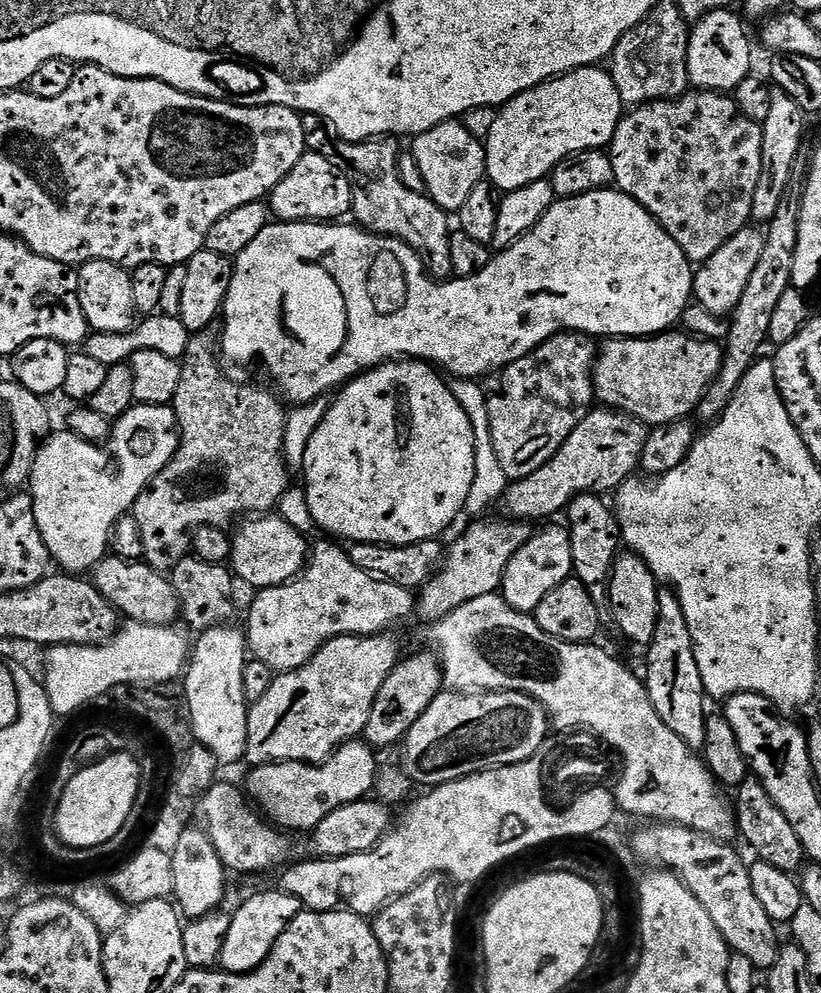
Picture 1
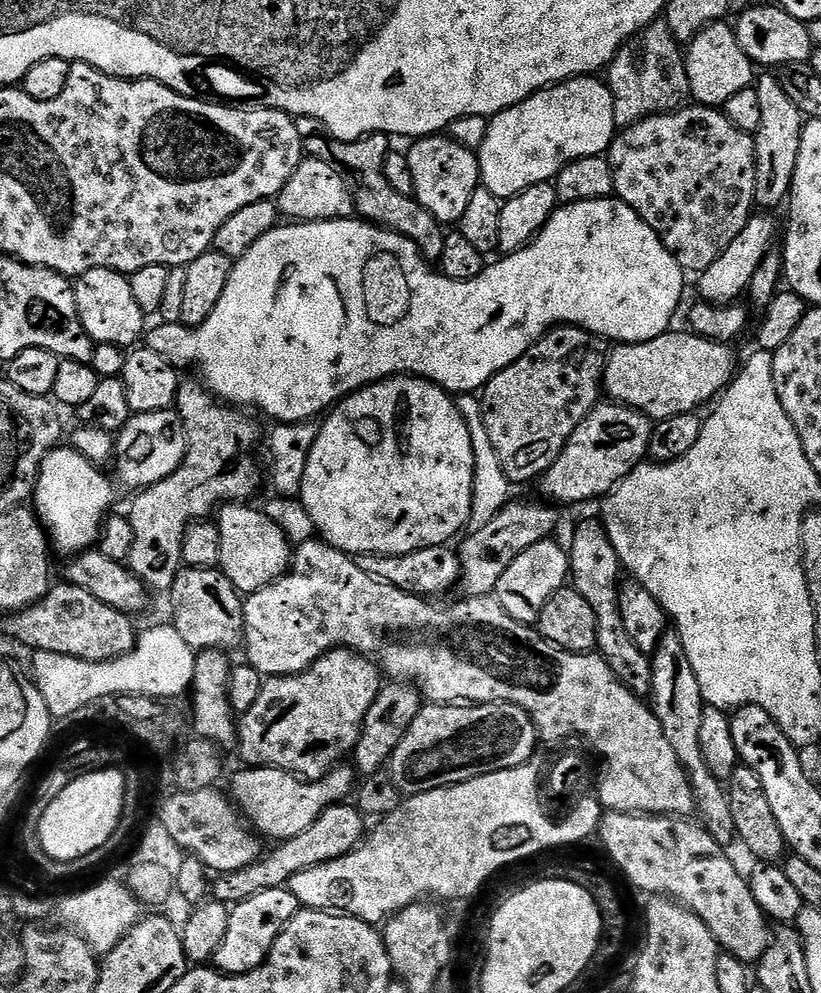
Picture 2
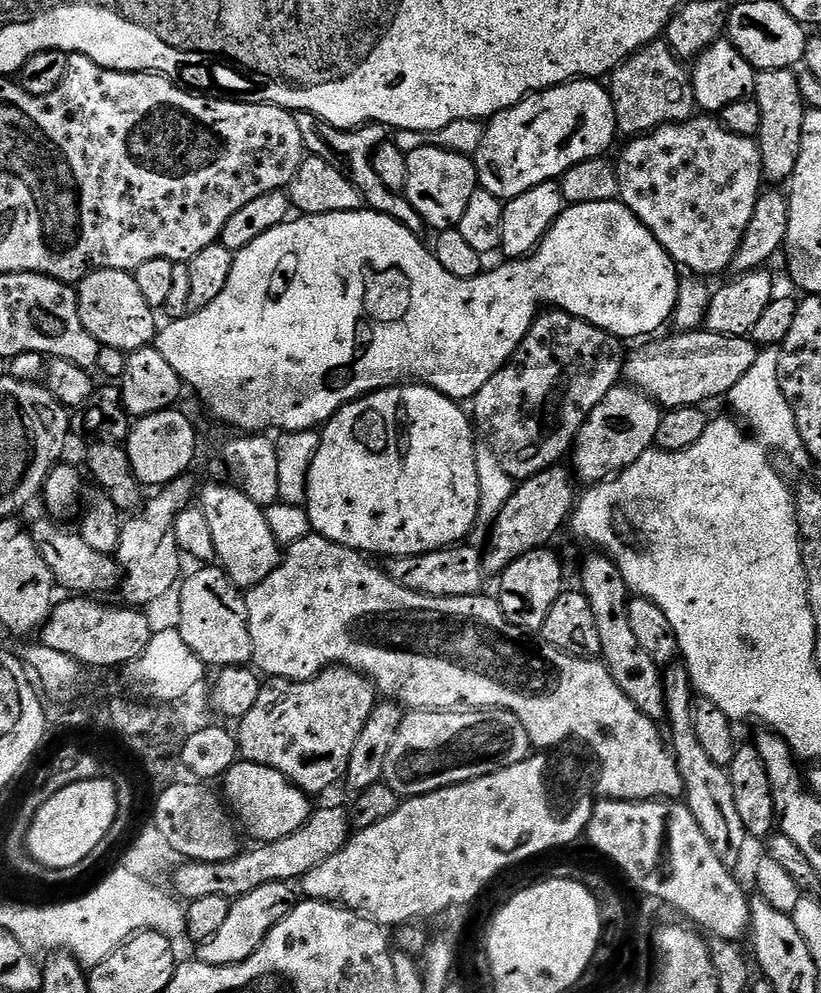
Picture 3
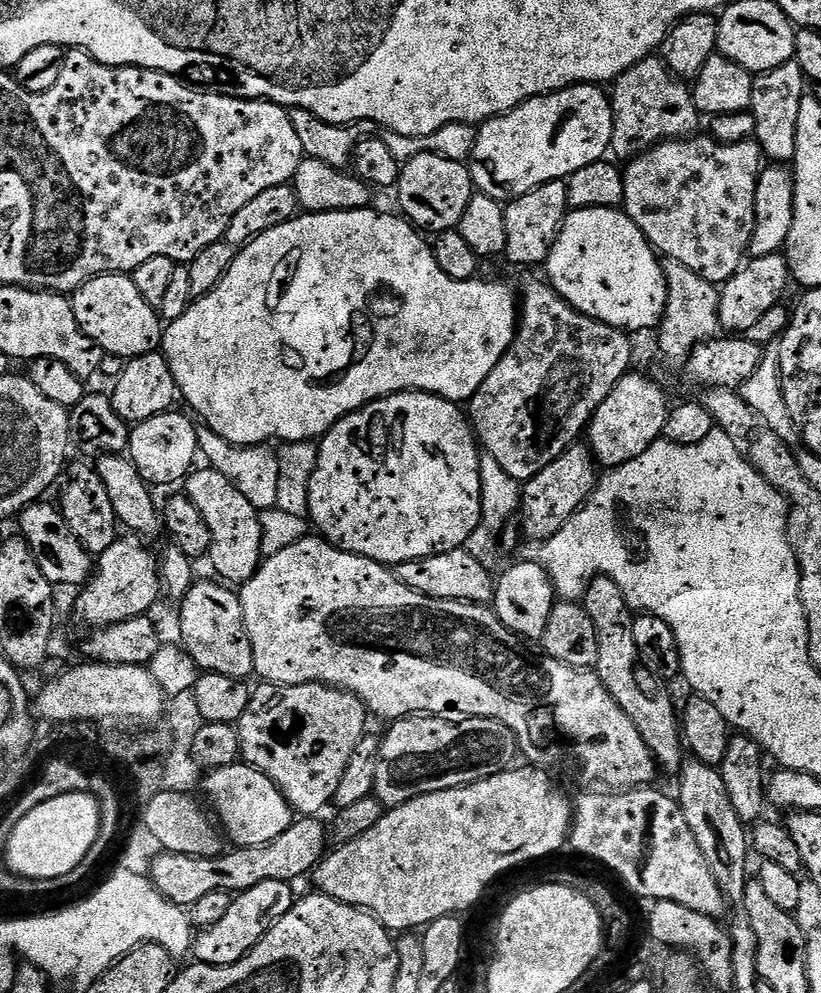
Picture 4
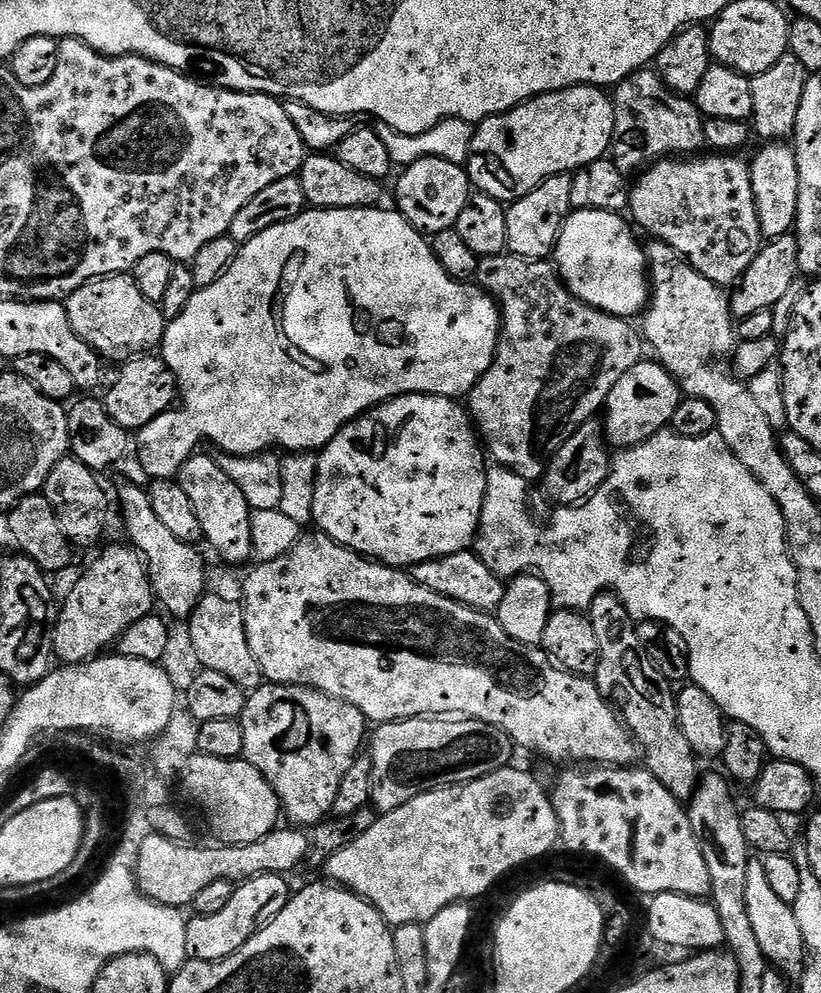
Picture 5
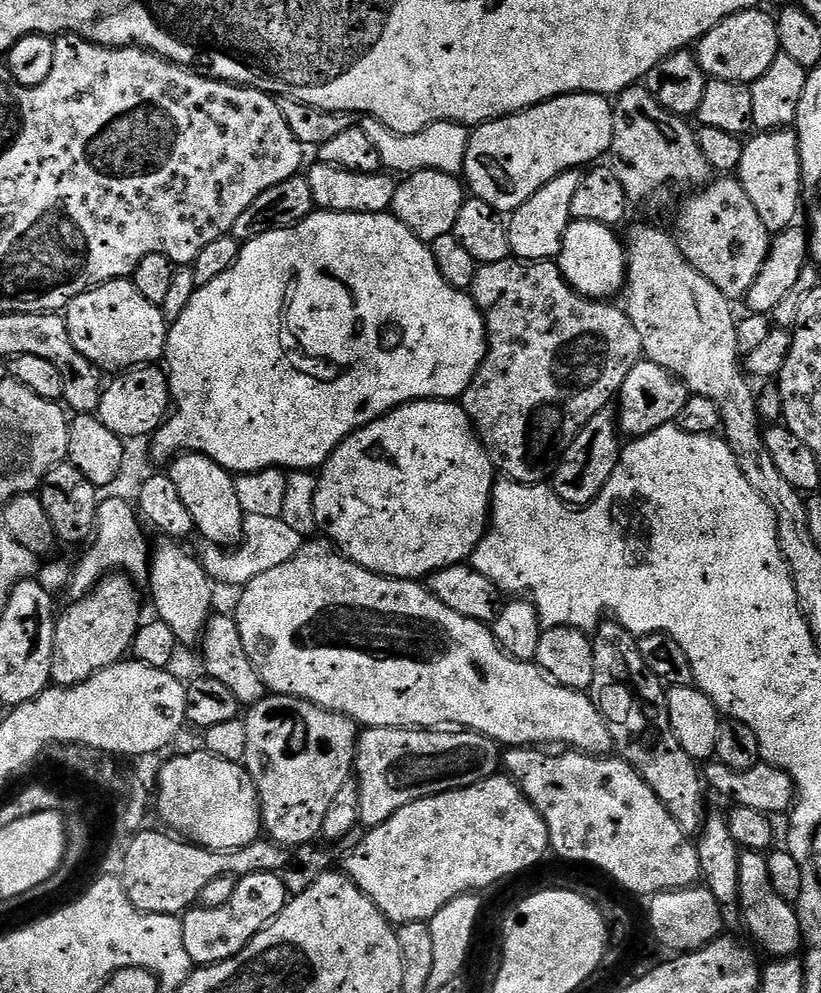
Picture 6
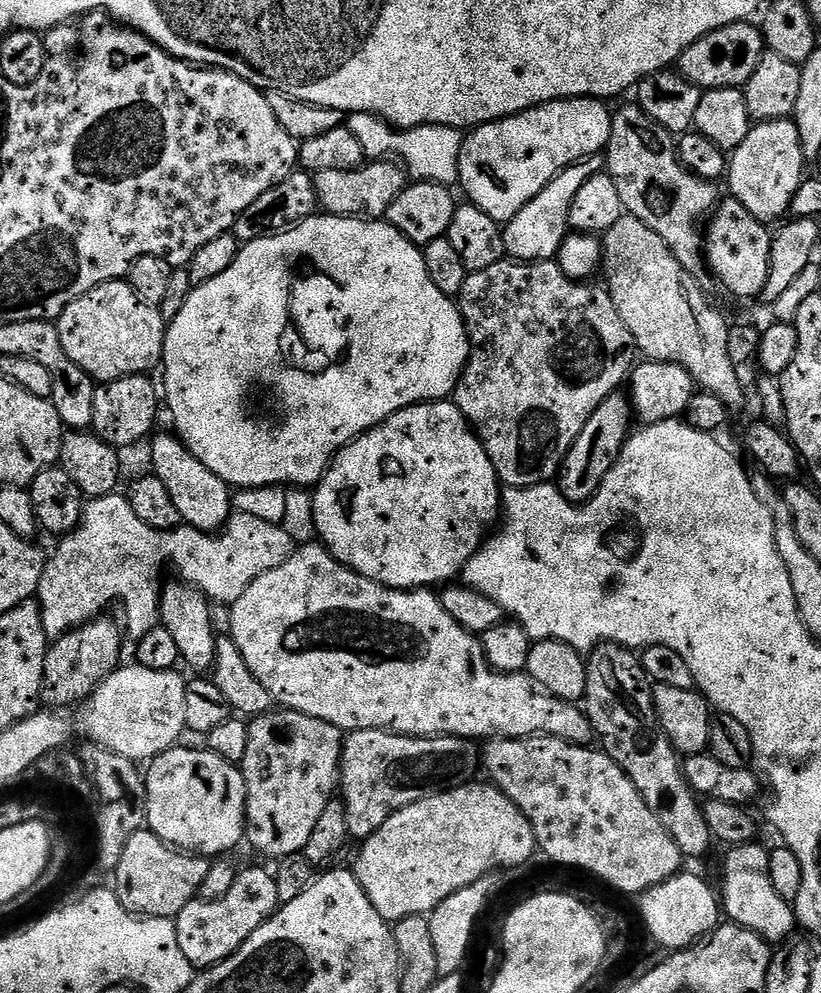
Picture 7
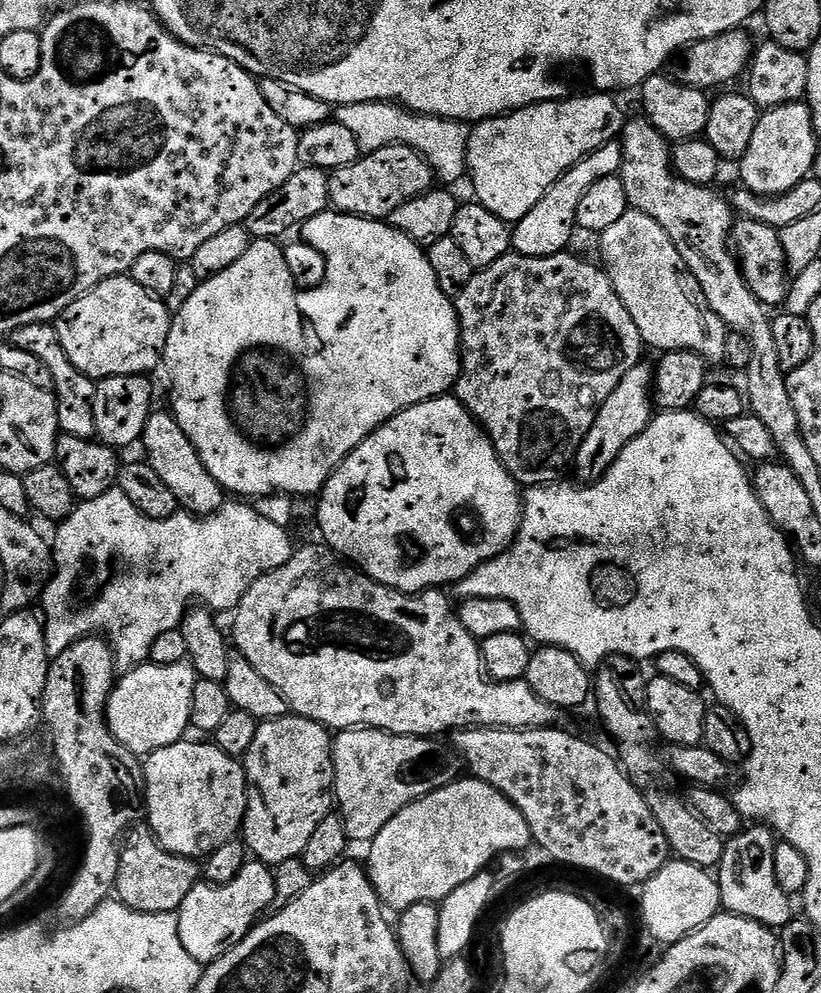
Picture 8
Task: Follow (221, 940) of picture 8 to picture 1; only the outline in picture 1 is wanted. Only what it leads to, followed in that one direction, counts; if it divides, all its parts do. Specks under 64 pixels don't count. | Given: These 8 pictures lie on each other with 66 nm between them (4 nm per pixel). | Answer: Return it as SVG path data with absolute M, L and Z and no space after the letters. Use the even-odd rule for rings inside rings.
M279 890L256 892L249 900L242 901L240 909L232 912L230 930L226 930L226 943L222 945L219 967L223 971L233 972L235 976L243 976L245 972L253 972L255 968L261 968L266 962L270 950L274 950L278 938L282 938L282 934L288 929L290 922L294 922L294 918L300 911L302 911L302 906L298 902L298 898Z

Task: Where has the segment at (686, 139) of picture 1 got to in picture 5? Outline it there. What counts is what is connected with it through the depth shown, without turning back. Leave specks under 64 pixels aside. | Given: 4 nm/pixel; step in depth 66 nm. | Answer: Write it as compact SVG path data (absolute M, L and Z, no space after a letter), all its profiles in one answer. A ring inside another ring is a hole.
M736 154L704 155L665 158L643 169L630 188L630 216L637 229L645 228L653 241L670 246L698 274L710 278L715 284L732 286L762 250L762 229L754 202L752 170L749 161L739 160L741 157Z

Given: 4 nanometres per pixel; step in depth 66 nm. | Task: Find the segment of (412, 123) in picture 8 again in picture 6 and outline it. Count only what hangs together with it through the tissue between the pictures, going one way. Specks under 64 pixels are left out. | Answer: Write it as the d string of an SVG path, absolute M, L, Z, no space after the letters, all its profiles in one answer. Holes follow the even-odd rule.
M371 118L365 119L362 127L370 138L370 142L374 142L374 146L378 146L381 165L393 173L411 174L427 168L455 177L459 177L463 173L470 135L469 129L463 124L451 124L449 120L443 120L437 124L431 124L429 128L413 136L399 136L398 133L384 127L379 120Z

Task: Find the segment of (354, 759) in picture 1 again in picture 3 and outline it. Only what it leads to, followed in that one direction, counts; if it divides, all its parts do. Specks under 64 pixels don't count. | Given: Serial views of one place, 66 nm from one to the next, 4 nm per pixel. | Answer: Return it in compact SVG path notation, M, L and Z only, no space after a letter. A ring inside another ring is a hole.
M241 759L222 777L223 784L222 796L227 807L234 813L239 827L244 827L256 842L281 840L294 834L294 830L305 824L314 811L314 804L308 801L311 800L309 793L291 784L278 770L255 764L253 760Z

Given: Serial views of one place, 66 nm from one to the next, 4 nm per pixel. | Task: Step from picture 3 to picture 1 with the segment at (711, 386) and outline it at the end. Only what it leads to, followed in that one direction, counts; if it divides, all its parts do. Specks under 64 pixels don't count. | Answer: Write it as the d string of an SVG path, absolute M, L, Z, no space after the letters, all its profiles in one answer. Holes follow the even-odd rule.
M680 330L658 336L608 338L599 345L592 364L592 390L605 409L625 412L645 426L687 420L714 382L723 349L714 340L702 340Z

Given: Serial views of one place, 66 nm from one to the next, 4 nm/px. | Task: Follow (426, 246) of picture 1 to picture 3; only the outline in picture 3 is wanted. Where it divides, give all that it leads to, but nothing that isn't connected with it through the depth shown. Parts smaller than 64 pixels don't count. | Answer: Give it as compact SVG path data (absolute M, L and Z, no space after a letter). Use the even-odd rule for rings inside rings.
M312 112L295 113L298 122L298 131L302 133L305 153L317 156L323 160L333 160L342 169L348 181L360 191L363 203L373 212L381 212L398 222L402 222L410 231L417 234L425 231L424 219L417 214L414 206L403 194L386 190L382 186L378 174L374 174L372 165L372 155L376 153L376 148L389 139L389 129L382 124L365 124L363 128L353 128L351 130L341 130L332 128L330 122L318 118Z

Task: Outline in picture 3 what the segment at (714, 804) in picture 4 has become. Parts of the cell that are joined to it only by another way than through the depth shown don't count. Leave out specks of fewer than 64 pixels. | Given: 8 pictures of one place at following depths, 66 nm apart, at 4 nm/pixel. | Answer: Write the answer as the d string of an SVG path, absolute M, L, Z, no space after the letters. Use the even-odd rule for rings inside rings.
M673 662L663 669L664 682L664 716L668 720L670 751L676 758L678 774L684 783L683 799L688 808L698 818L698 826L702 826L702 834L710 838L710 846L714 854L729 866L736 866L740 855L744 852L744 840L749 839L748 831L742 826L742 817L734 806L734 786L730 786L728 769L718 766L702 750L698 742L698 733L694 731L694 689L688 668L683 662Z

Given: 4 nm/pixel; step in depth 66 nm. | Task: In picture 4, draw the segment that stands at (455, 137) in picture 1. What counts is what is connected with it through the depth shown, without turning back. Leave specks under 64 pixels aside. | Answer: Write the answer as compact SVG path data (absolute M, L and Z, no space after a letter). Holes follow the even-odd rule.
M423 152L403 161L400 181L394 189L394 195L400 199L399 211L413 228L424 234L453 231L459 225L462 214L466 214L466 206L470 206L473 194L469 165L433 152Z

